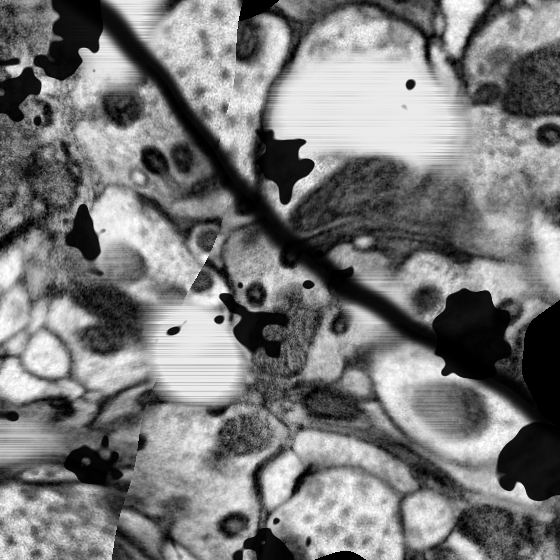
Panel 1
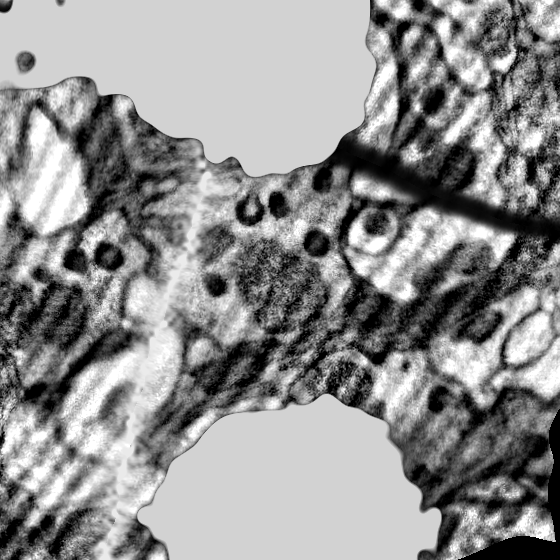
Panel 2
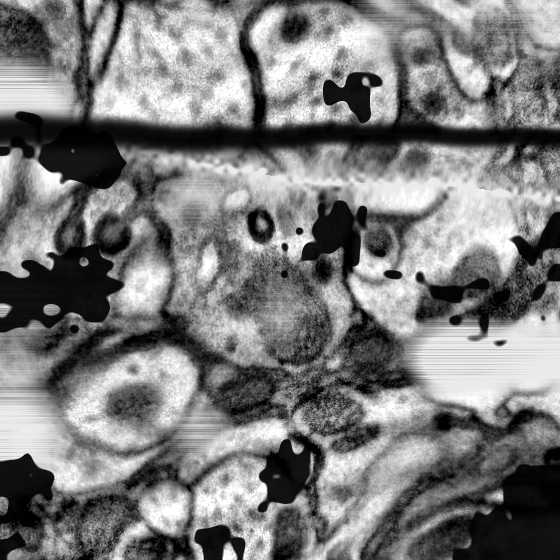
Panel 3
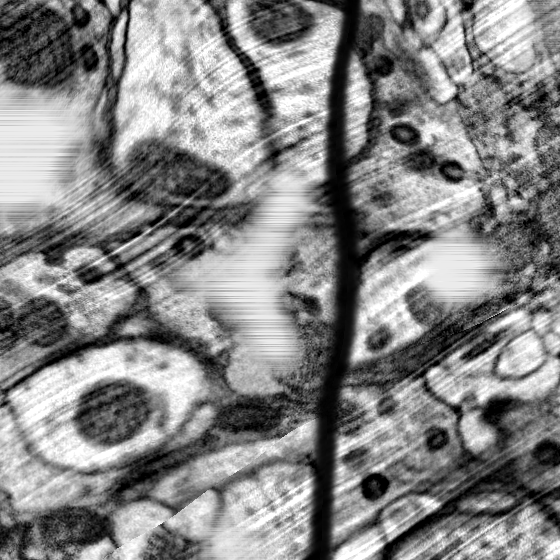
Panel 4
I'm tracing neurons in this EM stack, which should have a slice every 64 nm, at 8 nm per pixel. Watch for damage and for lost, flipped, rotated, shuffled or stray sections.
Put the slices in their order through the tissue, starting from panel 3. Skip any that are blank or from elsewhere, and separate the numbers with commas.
3, 2, 1, 4

